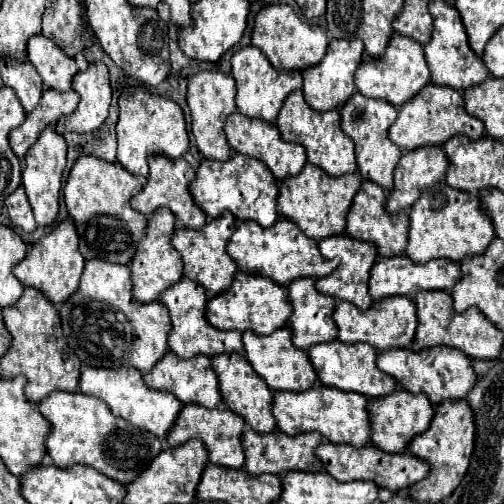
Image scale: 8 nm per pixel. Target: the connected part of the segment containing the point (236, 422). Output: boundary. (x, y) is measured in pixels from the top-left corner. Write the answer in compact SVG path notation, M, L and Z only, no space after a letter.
M186 405L180 413L180 421L176 421L176 429L172 429L172 437L168 437L168 443L176 447L176 445L184 445L188 439L202 439L204 445L208 445L210 463L224 465L230 469L242 469L244 459L246 459L244 447L240 441L244 425L246 421L226 407L206 409L202 405Z

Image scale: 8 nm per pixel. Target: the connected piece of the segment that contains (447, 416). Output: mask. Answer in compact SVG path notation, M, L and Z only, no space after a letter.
M460 399L460 401L440 403L436 407L436 415L430 423L430 429L418 435L408 445L408 449L414 455L424 457L430 463L430 475L424 481L418 481L416 485L410 487L410 497L414 497L416 501L426 501L426 503L436 503L446 499L466 475L472 461L474 445L476 445L476 423L474 423L474 411L468 405L468 401Z

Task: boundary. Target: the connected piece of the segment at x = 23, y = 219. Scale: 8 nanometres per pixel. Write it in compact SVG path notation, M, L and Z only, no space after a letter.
M18 187L8 199L6 199L6 207L8 207L8 215L10 221L18 227L22 227L26 233L36 231L36 221L34 221L34 213L32 207L28 203L28 197L24 193L24 187Z

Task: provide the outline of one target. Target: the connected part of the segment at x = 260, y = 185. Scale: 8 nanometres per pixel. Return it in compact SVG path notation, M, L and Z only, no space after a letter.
M234 153L228 161L204 159L196 171L196 179L190 185L196 205L212 219L220 217L224 211L232 211L238 221L260 221L260 225L274 225L278 215L278 183L270 169L248 155Z

